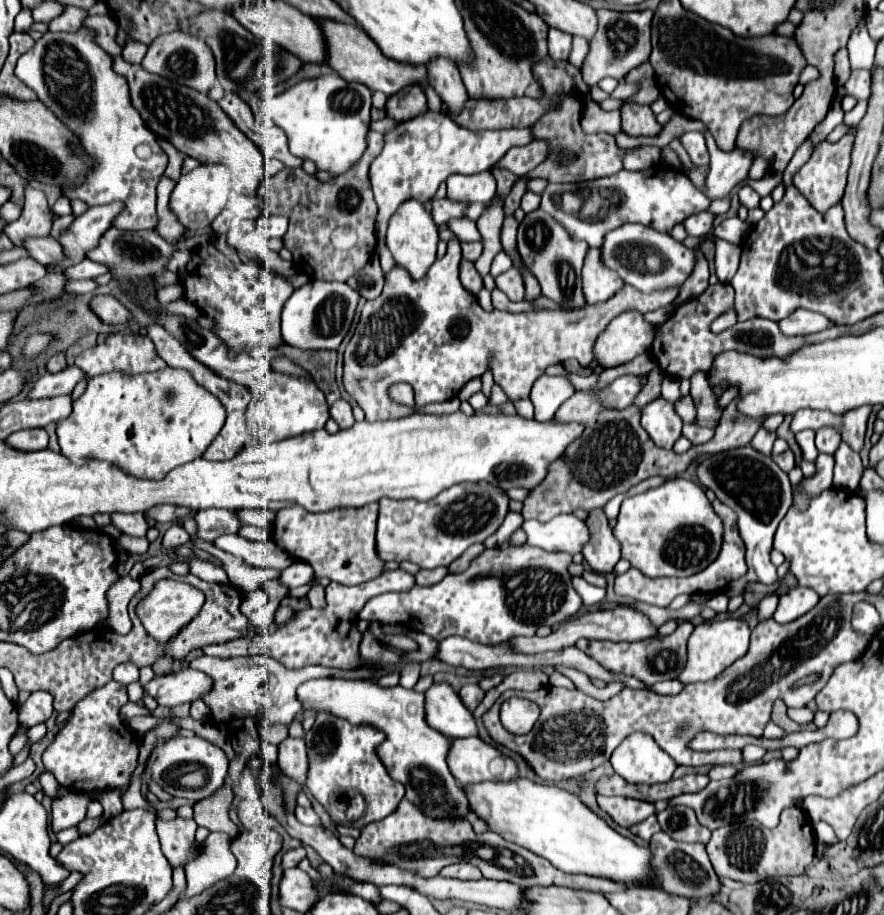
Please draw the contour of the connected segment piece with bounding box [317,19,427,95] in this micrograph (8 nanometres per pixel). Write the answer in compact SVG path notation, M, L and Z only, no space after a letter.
M317 19L325 37L325 51L327 59L325 63L335 69L343 79L365 83L371 91L381 91L385 95L395 95L403 85L409 83L421 83L427 85L427 69L425 65L409 65L399 63L381 53L381 49L375 45L375 41L357 25L353 23L341 23L333 19Z

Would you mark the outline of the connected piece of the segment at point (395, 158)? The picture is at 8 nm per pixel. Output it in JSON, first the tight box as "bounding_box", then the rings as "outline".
{"bounding_box":[371,111,533,237],"outline":[[[425,111],[409,121],[403,121],[393,131],[385,133],[385,145],[381,155],[371,163],[371,183],[375,201],[379,205],[375,233],[385,237],[393,211],[405,199],[427,201],[435,197],[437,187],[451,175],[475,175],[489,171],[509,147],[529,145],[533,141],[531,129],[501,129],[501,131],[469,131],[437,111]]]}

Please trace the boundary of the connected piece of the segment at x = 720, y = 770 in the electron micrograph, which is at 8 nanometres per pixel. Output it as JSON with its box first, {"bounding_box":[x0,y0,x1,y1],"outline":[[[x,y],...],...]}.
{"bounding_box":[709,765,737,779],"outline":[[[721,765],[721,767],[713,767],[709,777],[711,779],[729,779],[729,777],[735,777],[737,775],[737,767],[733,765]]]}

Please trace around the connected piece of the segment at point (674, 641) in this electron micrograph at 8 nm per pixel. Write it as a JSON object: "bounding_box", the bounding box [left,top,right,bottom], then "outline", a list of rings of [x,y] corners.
{"bounding_box":[575,621,693,685],"outline":[[[681,621],[677,631],[667,637],[653,637],[645,641],[633,641],[633,643],[613,643],[613,641],[589,641],[581,639],[575,643],[577,649],[587,653],[591,659],[595,659],[599,665],[603,665],[611,673],[623,673],[631,675],[647,685],[665,681],[665,679],[675,679],[687,659],[687,639],[693,633],[693,623],[691,621]]]}

